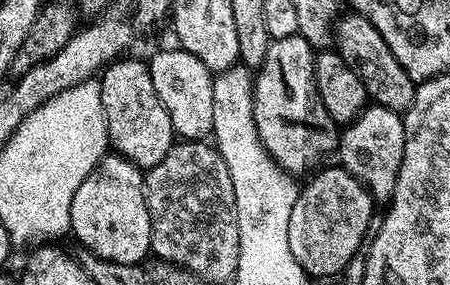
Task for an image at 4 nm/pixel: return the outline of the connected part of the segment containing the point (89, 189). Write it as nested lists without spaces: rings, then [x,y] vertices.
[[[107,154],[102,157],[101,164],[84,182],[80,182],[80,190],[76,190],[76,198],[72,198],[72,218],[70,232],[82,243],[85,251],[92,252],[102,260],[113,264],[138,266],[151,255],[151,221],[150,207],[146,202],[143,181],[138,181],[139,169],[119,154]]]

